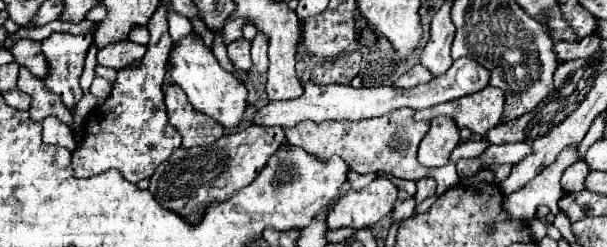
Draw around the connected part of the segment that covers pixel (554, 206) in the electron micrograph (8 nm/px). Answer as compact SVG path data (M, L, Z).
M578 145L566 147L552 165L544 167L534 181L528 181L516 193L512 193L512 205L506 205L512 219L530 223L538 205L546 205L553 215L559 212L558 201L564 195L560 187L560 177L566 167L578 161Z

